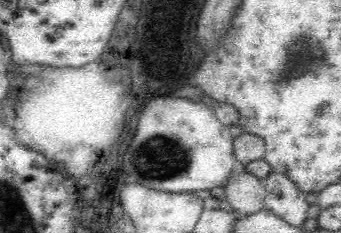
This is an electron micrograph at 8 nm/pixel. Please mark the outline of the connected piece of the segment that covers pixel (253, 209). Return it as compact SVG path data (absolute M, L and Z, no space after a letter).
M250 172L229 178L224 190L226 197L223 200L234 213L250 215L264 209L263 184Z

